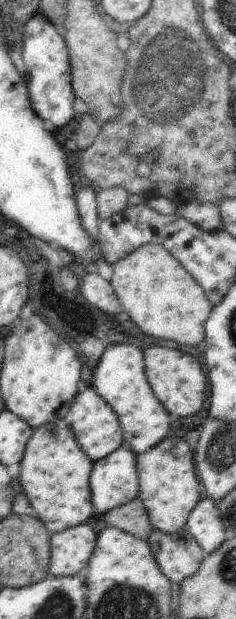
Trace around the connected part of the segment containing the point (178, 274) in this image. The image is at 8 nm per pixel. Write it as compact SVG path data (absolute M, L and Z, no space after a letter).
M147 243L112 265L111 286L125 312L142 332L193 348L204 342L205 325L214 306L197 281L166 247Z

